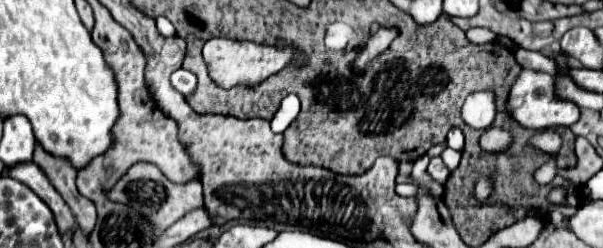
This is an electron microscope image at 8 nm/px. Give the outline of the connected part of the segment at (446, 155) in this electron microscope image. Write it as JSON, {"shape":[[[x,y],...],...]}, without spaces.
{"shape":[[[444,149],[444,151],[442,151],[442,161],[446,163],[446,167],[448,167],[450,171],[454,171],[454,169],[458,167],[458,163],[460,163],[460,151]]]}

